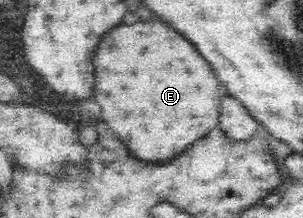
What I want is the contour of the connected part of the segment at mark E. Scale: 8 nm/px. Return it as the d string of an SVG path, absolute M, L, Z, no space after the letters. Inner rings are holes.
M159 19L135 25L119 25L109 31L101 39L101 45L95 53L95 77L95 101L101 105L105 123L117 133L121 143L125 143L125 147L145 163L171 161L219 123L221 97L215 73L185 37L163 25Z

